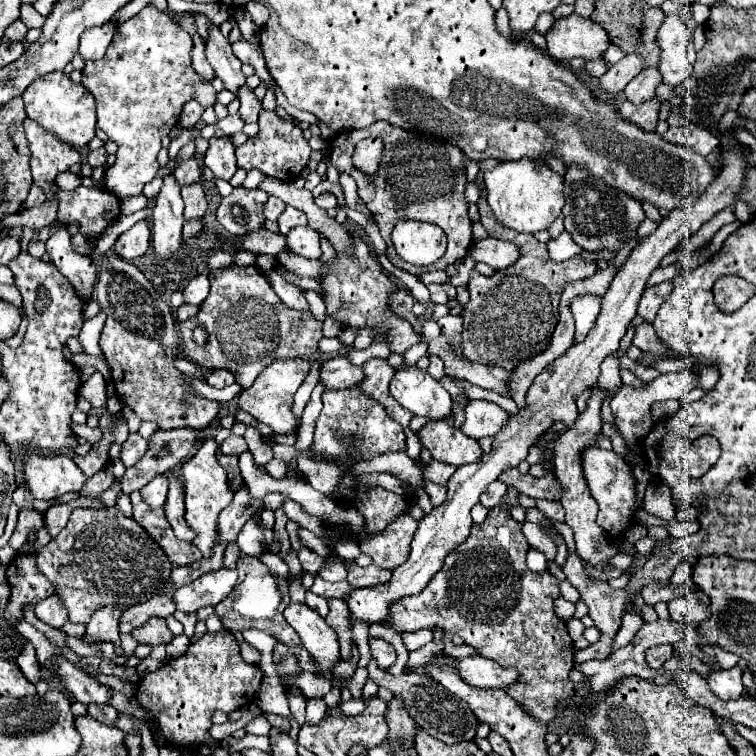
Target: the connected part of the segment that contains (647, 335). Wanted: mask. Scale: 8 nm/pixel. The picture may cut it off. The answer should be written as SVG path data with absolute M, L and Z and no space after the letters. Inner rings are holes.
M642 323L636 327L636 333L634 333L634 339L632 343L642 349L642 351L650 351L650 353L666 353L668 349L660 343L660 339L656 337L654 333L654 327L650 323Z

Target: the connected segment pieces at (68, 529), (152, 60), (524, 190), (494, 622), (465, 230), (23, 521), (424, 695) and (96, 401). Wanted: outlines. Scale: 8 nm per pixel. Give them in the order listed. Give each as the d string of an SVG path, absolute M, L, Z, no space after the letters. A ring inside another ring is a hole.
M108 507L108 509L74 509L70 515L68 525L46 545L36 553L36 567L40 573L44 573L50 583L54 585L58 597L64 601L68 609L68 619L72 623L88 623L92 613L98 611L104 605L116 605L118 609L130 607L128 599L140 599L146 601L152 597L154 583L164 583L172 573L172 563L168 561L166 553L152 541L148 531L140 527L134 519L128 519L120 509Z
M146 5L138 15L118 25L112 43L106 49L106 55L98 61L86 61L82 71L82 85L94 95L96 111L98 111L98 127L118 145L116 163L106 171L106 189L110 189L120 199L142 193L142 187L156 177L160 171L160 163L156 159L160 151L160 139L172 131L178 123L182 105L188 99L198 99L198 103L206 109L216 103L216 91L212 85L206 85L192 69L190 63L192 39L190 35L174 23L166 13L162 13L154 5Z
M528 159L498 163L494 169L484 173L484 183L488 189L488 205L496 221L520 233L536 233L548 229L564 207L562 177L550 171L544 163L532 163Z
M500 507L490 509L486 521L480 523L480 525L474 523L472 529L470 529L470 535L466 537L466 541L460 543L456 549L452 549L452 553L444 559L444 565L442 565L440 573L436 573L436 575L432 577L432 581L428 583L428 587L426 587L422 593L414 595L414 597L404 597L402 601L394 603L386 621L392 623L392 625L396 627L398 633L404 633L404 631L418 631L418 629L422 629L422 627L440 627L440 629L444 629L444 631L448 631L448 633L452 633L452 635L460 635L460 637L464 639L466 645L470 645L470 647L474 647L474 649L478 651L478 655L488 657L488 659L492 659L492 661L498 661L500 665L504 665L504 667L508 667L508 669L514 667L514 669L520 673L520 681L508 685L506 693L508 693L516 703L520 703L520 707L522 707L534 721L550 723L550 721L556 717L556 705L558 705L562 699L568 699L568 697L574 693L574 685L572 685L572 681L570 681L570 677L568 677L570 669L574 667L574 663L572 663L572 649L574 649L574 647L572 647L572 639L570 639L570 635L568 635L566 621L562 621L562 619L554 613L554 607L552 607L552 601L560 595L558 579L548 579L548 573L532 573L532 571L528 571L528 567L526 567L526 553L528 553L528 549L530 549L530 547L528 547L526 537L522 535L522 525L520 525L518 521L514 521L514 519L512 519L506 511L502 511Z
M376 121L368 129L342 131L328 141L328 147L330 147L330 165L354 177L358 185L358 195L374 215L376 225L380 227L380 235L388 245L388 257L396 267L402 267L402 261L396 255L390 233L396 221L400 219L420 219L438 223L448 235L448 249L436 263L428 267L404 267L408 273L428 273L432 269L446 269L456 259L468 253L468 247L472 243L472 221L468 219L468 203L464 199L466 175L462 167L462 151L458 147L440 141L436 137L398 129L388 121ZM366 137L380 137L384 141L384 157L378 173L374 175L366 175L352 165L356 143L360 143Z
M24 507L20 509L20 515L18 515L18 523L16 523L16 529L10 537L10 547L12 549L20 549L22 543L28 539L30 533L38 531L44 527L44 515L36 509L30 509L30 507Z
M370 659L368 663L368 679L372 679L378 687L386 687L392 695L400 695L404 701L404 707L410 711L410 717L414 717L416 725L426 729L432 737L452 745L458 741L472 741L476 733L478 719L472 713L472 709L460 701L454 693L448 693L440 683L432 681L432 677L418 675L418 673L402 673L402 675L390 675L382 671L376 665L376 659Z
M94 371L94 375L80 387L80 395L88 399L94 407L106 405L106 381L100 371Z

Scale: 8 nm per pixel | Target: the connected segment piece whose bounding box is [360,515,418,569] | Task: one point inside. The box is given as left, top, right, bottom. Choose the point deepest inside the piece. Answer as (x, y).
(390, 548)

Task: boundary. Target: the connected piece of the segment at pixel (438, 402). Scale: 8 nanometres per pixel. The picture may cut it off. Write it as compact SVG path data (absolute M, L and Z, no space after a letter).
M406 367L406 369L398 369L396 375L390 381L390 395L410 413L420 415L420 417L428 417L430 421L442 421L448 419L452 413L452 397L450 393L440 385L440 381L432 379L426 371L418 369L418 367Z

